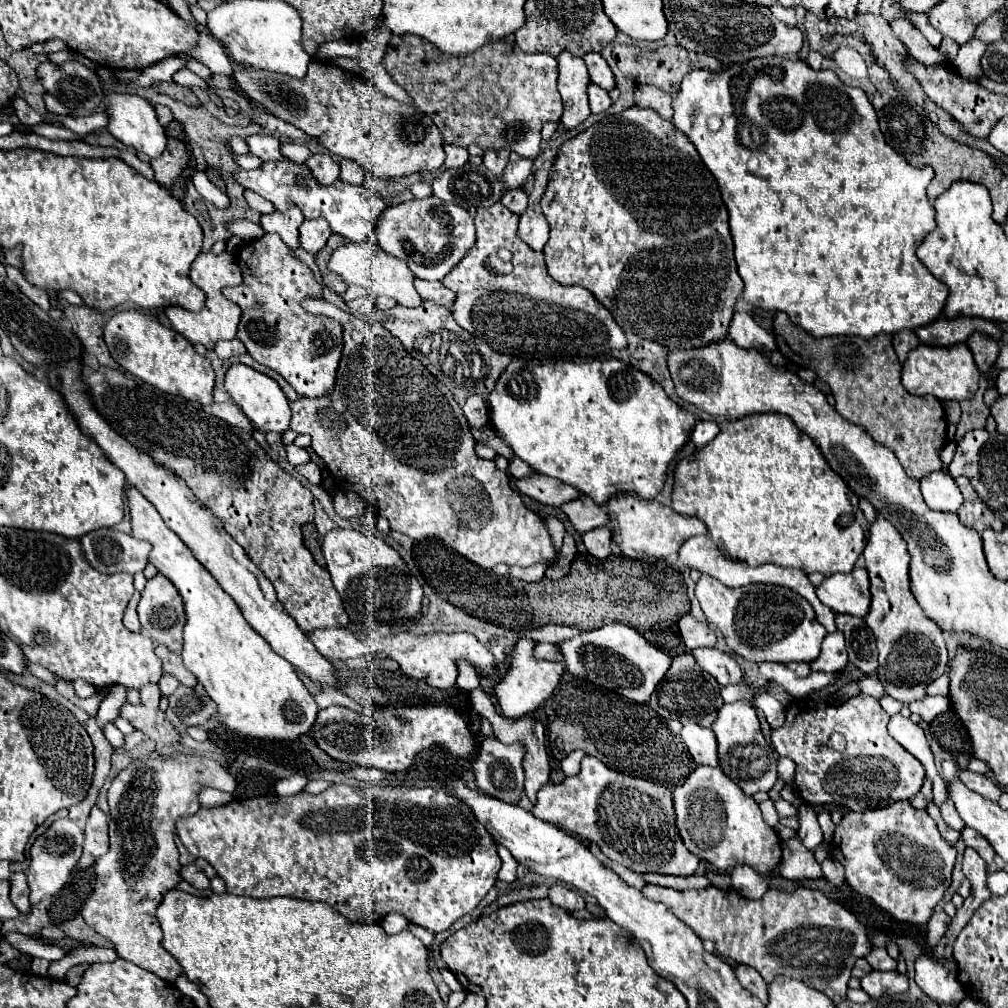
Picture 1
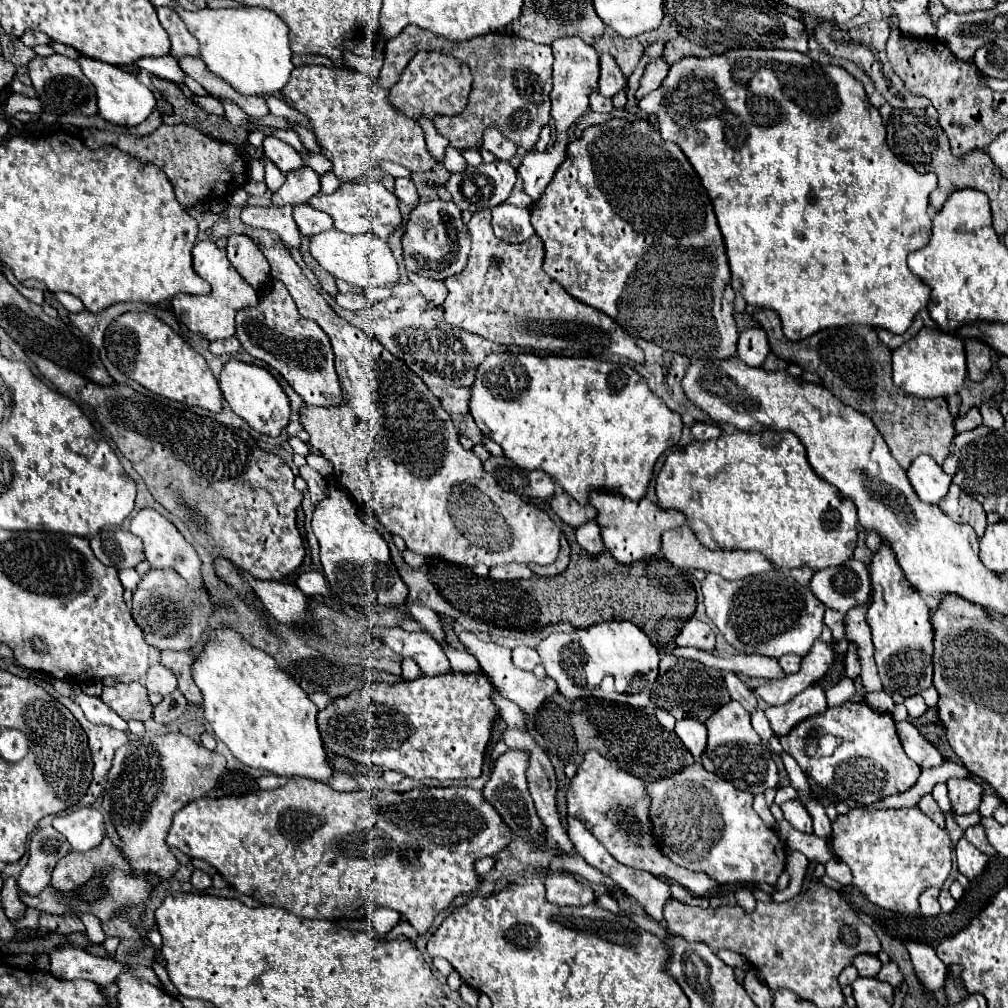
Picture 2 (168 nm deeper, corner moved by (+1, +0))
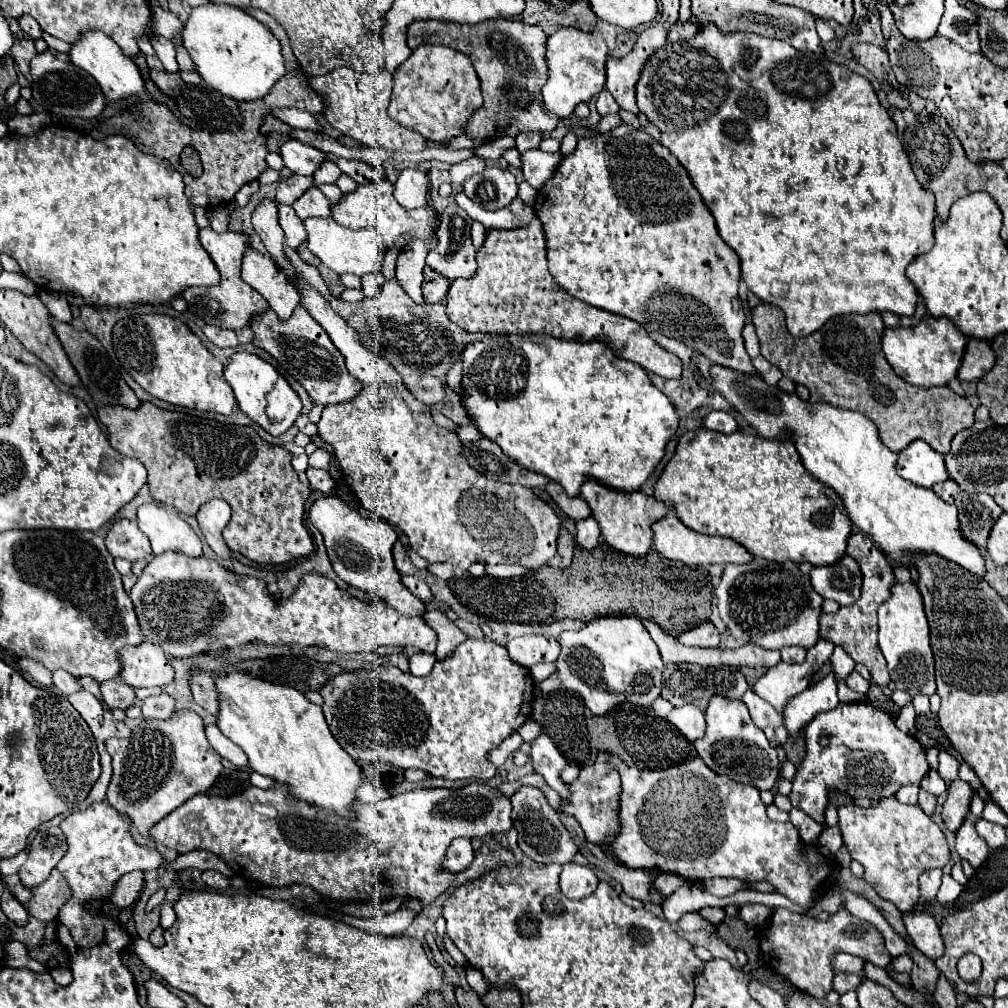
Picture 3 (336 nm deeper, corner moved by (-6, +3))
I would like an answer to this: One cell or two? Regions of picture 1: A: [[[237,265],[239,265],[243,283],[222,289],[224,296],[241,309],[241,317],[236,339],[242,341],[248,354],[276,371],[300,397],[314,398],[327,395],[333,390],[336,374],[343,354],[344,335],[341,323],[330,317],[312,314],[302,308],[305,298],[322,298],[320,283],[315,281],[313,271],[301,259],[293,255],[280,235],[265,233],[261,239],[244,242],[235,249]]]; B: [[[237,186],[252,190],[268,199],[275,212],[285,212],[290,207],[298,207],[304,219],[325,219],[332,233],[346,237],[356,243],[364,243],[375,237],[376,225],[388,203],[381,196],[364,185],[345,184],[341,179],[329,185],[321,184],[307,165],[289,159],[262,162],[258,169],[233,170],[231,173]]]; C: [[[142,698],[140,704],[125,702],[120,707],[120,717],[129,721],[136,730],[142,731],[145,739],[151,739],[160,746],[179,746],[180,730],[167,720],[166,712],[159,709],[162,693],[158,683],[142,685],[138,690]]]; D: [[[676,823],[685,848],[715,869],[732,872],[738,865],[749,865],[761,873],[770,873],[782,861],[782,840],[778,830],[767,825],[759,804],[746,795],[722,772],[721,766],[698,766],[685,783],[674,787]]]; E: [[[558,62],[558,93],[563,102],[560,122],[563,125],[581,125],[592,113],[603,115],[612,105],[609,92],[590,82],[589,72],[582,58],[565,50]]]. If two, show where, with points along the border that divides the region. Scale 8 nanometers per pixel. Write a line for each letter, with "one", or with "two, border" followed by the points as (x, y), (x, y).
A: one
B: one
C: one
D: one
E: two, border (590, 82), (587, 86), (587, 101), (591, 113)

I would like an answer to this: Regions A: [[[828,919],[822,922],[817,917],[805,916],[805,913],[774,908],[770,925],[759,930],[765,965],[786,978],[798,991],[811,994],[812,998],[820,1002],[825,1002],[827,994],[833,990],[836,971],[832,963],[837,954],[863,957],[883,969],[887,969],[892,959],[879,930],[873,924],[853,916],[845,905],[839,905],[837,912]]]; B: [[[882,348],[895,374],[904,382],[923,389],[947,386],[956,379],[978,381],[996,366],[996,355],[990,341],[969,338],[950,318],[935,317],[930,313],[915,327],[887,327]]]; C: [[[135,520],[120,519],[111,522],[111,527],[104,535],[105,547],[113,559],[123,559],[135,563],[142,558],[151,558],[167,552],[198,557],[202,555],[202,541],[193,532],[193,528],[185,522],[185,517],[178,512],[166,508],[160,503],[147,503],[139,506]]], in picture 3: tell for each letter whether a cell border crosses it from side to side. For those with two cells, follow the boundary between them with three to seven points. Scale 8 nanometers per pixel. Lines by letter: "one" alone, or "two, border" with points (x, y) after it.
A: one
B: two, border (969, 338), (958, 368), (958, 378)
C: two, border (136, 519), (138, 529), (149, 541), (152, 555)

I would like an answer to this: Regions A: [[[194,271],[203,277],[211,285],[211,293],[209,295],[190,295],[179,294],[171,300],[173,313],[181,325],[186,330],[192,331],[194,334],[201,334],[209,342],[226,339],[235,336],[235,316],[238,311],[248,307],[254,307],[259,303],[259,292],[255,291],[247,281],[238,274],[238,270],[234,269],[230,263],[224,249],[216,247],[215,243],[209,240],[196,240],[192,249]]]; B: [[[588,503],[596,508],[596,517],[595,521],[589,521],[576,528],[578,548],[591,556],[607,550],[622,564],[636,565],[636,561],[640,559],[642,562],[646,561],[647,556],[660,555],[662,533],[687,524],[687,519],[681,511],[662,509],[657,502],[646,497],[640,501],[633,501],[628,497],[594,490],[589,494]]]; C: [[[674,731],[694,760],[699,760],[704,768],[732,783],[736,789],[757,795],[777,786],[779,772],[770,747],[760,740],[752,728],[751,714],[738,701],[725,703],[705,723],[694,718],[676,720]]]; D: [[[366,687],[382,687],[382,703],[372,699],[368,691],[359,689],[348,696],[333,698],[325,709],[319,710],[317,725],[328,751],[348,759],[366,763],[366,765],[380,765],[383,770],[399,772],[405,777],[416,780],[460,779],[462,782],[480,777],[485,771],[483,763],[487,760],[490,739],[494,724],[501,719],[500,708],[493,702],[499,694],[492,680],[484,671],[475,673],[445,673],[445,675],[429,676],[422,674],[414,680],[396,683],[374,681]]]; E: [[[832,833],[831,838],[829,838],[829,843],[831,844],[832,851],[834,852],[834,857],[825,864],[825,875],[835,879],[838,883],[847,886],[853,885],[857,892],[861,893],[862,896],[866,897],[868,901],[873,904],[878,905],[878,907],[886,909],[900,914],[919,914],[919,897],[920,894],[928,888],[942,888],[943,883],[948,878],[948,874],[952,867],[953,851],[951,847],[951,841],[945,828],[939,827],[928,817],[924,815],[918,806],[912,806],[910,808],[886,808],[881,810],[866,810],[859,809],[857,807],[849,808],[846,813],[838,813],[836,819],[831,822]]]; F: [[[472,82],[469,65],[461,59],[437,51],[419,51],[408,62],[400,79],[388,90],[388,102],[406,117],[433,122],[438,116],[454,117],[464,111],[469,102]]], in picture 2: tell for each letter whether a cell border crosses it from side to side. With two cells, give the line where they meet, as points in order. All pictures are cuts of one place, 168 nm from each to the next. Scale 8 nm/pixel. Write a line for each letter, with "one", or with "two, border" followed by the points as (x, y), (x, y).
A: one
B: two, border (595, 521), (600, 535), (605, 549)
C: two, border (705, 723), (706, 744), (698, 757), (699, 759)
D: one
E: two, border (834, 856), (837, 856), (850, 869), (851, 884)
F: one

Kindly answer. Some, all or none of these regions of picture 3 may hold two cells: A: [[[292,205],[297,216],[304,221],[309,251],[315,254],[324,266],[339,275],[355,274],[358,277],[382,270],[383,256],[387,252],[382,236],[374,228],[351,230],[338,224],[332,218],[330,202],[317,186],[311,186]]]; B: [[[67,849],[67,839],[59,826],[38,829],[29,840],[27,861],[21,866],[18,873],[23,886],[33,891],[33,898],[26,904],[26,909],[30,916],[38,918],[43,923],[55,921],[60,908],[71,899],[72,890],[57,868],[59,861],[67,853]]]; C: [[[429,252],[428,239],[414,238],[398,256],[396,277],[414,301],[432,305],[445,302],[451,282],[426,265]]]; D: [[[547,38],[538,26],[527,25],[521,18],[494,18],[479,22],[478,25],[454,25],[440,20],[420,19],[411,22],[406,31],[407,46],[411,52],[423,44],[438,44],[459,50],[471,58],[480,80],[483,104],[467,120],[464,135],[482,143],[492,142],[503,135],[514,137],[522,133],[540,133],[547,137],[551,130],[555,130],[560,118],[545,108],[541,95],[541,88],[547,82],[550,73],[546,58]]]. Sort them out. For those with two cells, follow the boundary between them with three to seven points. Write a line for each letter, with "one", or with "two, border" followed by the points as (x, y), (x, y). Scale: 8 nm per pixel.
A: two, border (331, 217), (309, 217), (304, 221)
B: two, border (56, 867), (44, 881), (32, 889)
C: two, border (426, 265), (421, 270), (420, 284), (424, 302)
D: one

